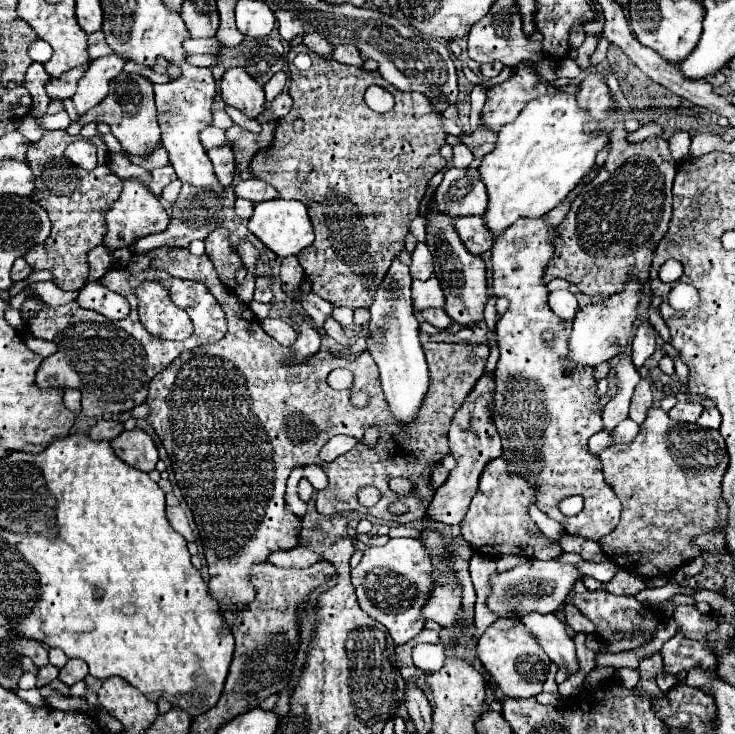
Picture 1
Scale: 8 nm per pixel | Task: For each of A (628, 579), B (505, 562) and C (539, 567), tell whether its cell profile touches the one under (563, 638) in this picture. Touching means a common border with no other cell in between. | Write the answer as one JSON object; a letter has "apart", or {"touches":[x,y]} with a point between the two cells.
{"A":"apart","B":"apart","C":{"touches":[536,612]}}

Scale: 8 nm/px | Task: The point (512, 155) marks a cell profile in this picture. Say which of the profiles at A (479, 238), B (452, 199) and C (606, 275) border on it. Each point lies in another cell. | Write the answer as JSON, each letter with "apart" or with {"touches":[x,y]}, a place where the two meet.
{"A":{"touches":[487,227]},"B":{"touches":[486,190]},"C":{"touches":[612,128]}}

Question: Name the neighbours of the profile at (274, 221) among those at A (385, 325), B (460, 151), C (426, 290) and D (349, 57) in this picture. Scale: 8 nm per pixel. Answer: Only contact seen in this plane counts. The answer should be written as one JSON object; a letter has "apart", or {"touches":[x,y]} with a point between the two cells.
{"A":"apart","B":"apart","C":"apart","D":"apart"}

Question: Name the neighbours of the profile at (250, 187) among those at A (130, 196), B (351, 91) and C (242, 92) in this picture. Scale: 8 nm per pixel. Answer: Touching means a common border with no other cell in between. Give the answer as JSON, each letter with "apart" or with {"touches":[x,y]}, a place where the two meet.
{"A":"apart","B":{"touches":[268,184]},"C":"apart"}

